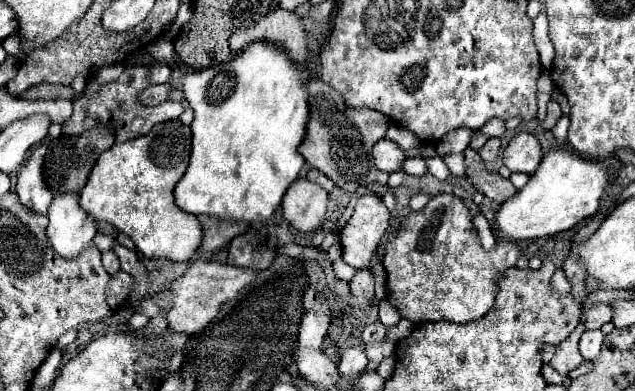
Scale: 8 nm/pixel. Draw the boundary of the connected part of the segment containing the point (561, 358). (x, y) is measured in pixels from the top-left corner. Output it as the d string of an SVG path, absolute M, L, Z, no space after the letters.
M581 329L573 331L563 343L557 345L557 351L555 351L553 359L551 359L551 367L559 375L567 375L571 369L575 369L575 367L579 367L583 363L583 357L579 355L579 349L577 349L579 337L581 337Z

